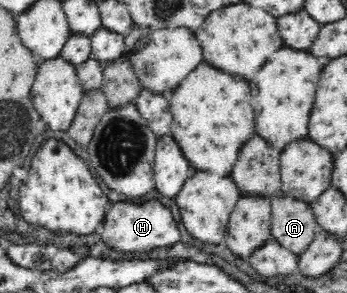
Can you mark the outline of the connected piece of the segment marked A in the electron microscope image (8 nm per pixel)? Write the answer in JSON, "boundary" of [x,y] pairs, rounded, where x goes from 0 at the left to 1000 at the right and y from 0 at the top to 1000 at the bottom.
{"boundary":[[[816,662],[784,683],[778,713],[787,816],[816,850],[867,870],[922,785],[899,706],[870,683]]]}

